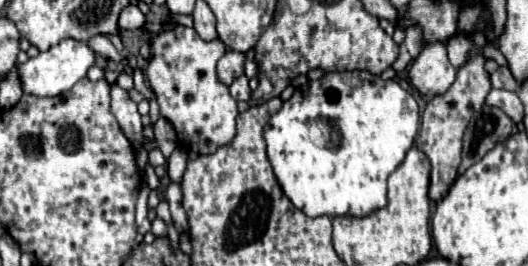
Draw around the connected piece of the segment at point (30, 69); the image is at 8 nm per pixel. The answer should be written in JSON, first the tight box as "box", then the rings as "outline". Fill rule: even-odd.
{"box":[16,40,94,96],"outline":[[[62,40],[58,46],[42,52],[34,58],[28,58],[24,64],[16,64],[16,74],[20,78],[22,90],[30,96],[58,96],[68,92],[78,80],[82,80],[88,68],[94,66],[94,52],[86,44],[78,44],[76,40]]]}

